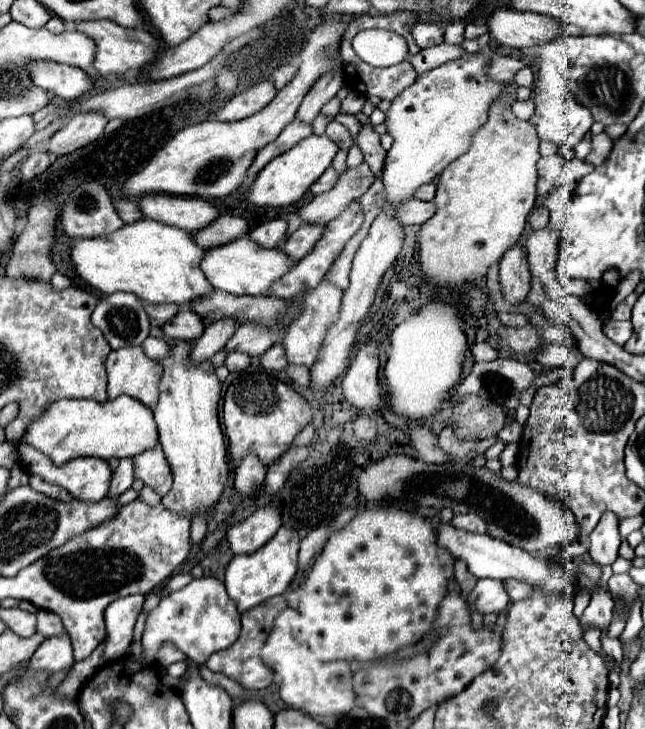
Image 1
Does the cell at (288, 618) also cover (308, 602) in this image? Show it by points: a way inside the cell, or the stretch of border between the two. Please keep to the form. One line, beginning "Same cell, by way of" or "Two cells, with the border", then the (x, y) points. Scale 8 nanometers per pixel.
Two cells, with the border (301, 585), (301, 589), (299, 589), (298, 610), (301, 619), (303, 619), (303, 629), (305, 629), (303, 637), (305, 637), (305, 641)

